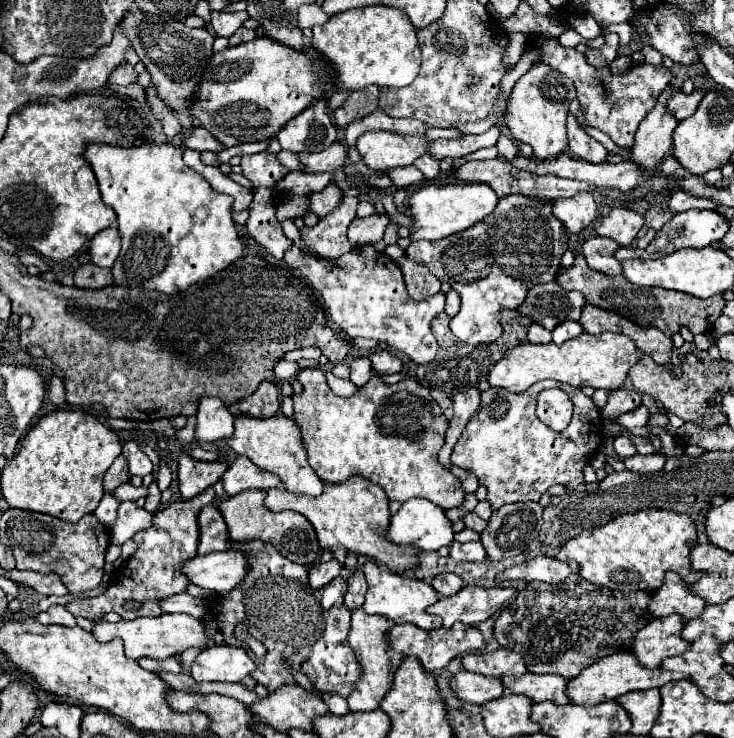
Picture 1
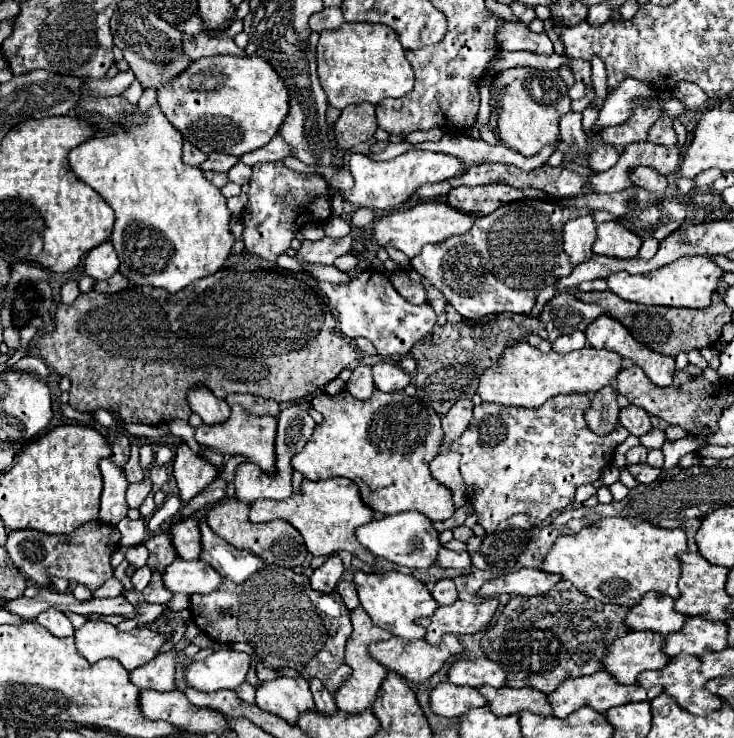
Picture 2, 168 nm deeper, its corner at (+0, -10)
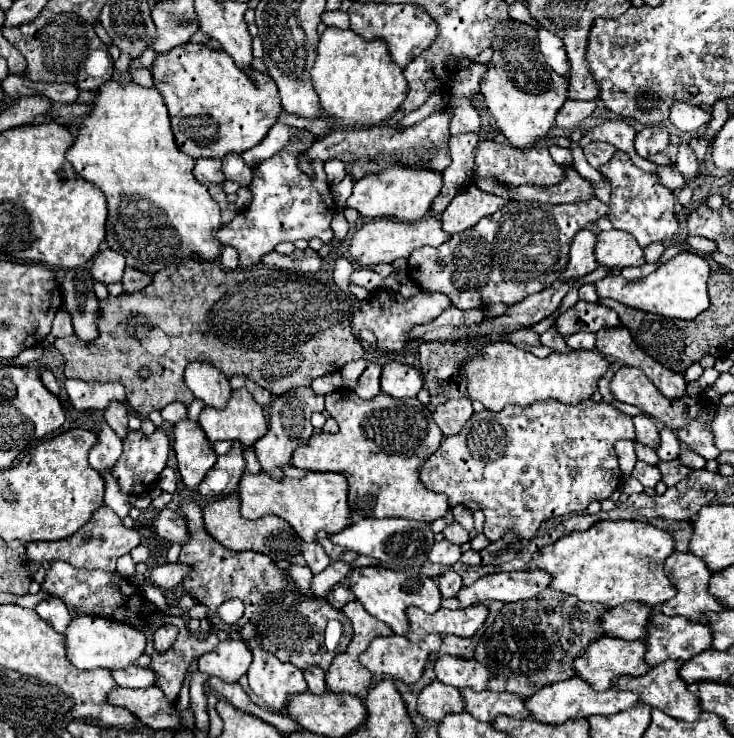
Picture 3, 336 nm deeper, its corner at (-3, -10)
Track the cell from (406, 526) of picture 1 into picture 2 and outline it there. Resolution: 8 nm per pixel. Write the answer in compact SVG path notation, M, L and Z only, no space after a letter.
M400 512L400 514L384 516L380 520L372 520L370 524L356 528L356 540L374 556L386 558L398 566L418 568L418 570L430 568L436 562L436 554L440 548L438 532L434 530L432 522L420 512Z

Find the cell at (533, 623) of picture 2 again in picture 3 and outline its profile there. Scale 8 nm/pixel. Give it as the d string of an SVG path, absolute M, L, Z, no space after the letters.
M545 588L531 600L503 604L495 622L483 632L473 656L491 668L489 690L503 690L529 698L547 684L577 676L573 662L591 642L605 634L601 618L607 610L605 604L581 602L553 588Z

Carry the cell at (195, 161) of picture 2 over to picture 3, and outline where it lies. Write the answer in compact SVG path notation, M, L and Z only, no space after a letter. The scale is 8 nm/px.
M197 158L193 176L197 176L197 180L207 186L215 182L225 182L225 176L221 172L221 160L217 158Z

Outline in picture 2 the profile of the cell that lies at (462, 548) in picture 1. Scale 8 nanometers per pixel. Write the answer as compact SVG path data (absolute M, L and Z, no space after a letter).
M440 548L436 564L442 568L470 568L470 554L468 552L454 552L448 548Z

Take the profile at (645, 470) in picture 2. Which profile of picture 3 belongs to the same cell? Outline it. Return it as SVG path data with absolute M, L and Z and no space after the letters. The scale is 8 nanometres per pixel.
M637 462L633 468L633 478L637 478L645 488L655 488L655 484L661 480L661 472L657 466L649 466L645 462Z

